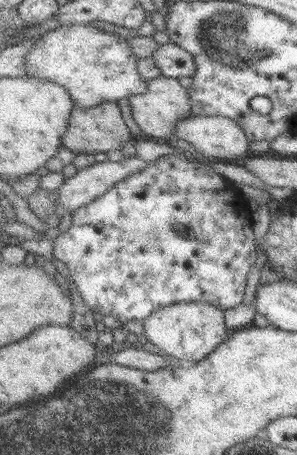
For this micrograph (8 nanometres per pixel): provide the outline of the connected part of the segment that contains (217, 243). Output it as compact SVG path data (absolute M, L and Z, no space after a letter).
M173 153L163 156L159 161L151 162L147 169L116 183L105 195L77 208L77 211L72 213L73 222L70 228L66 232L56 234L55 258L68 267L69 277L73 280L85 304L93 312L110 315L122 325L131 320L145 321L161 308L181 302L206 301L224 310L233 309L246 303L248 277L257 263L257 241L251 220L253 213L249 199L235 183L214 171L211 166L199 162L198 159L192 160L182 154Z

